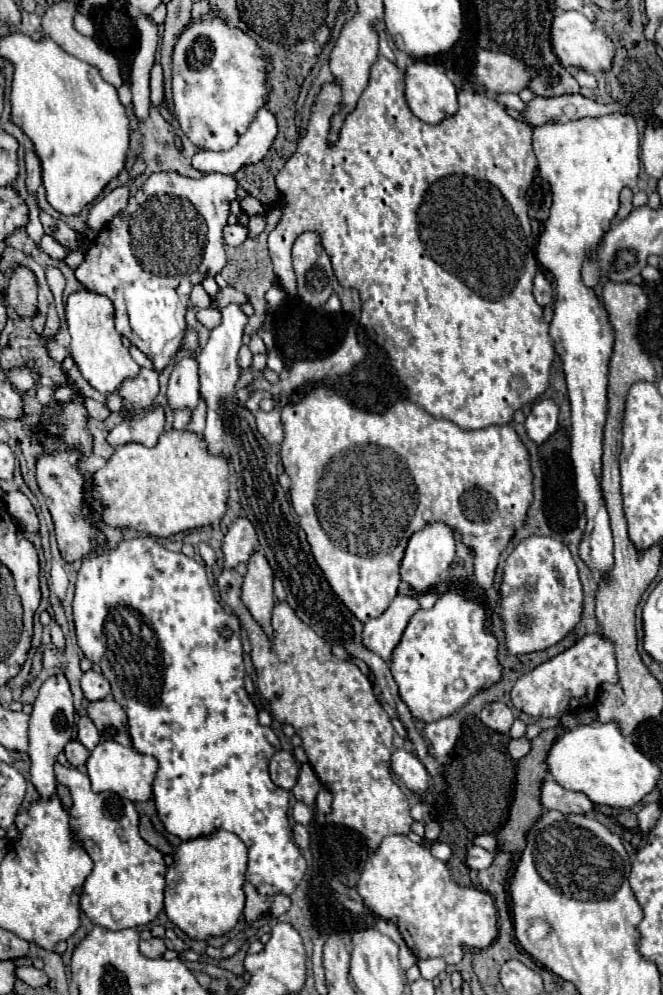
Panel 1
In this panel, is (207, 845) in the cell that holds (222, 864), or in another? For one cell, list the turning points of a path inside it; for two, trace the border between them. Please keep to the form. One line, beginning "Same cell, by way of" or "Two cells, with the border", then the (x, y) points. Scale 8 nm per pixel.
Same cell, by way of (215, 854)

